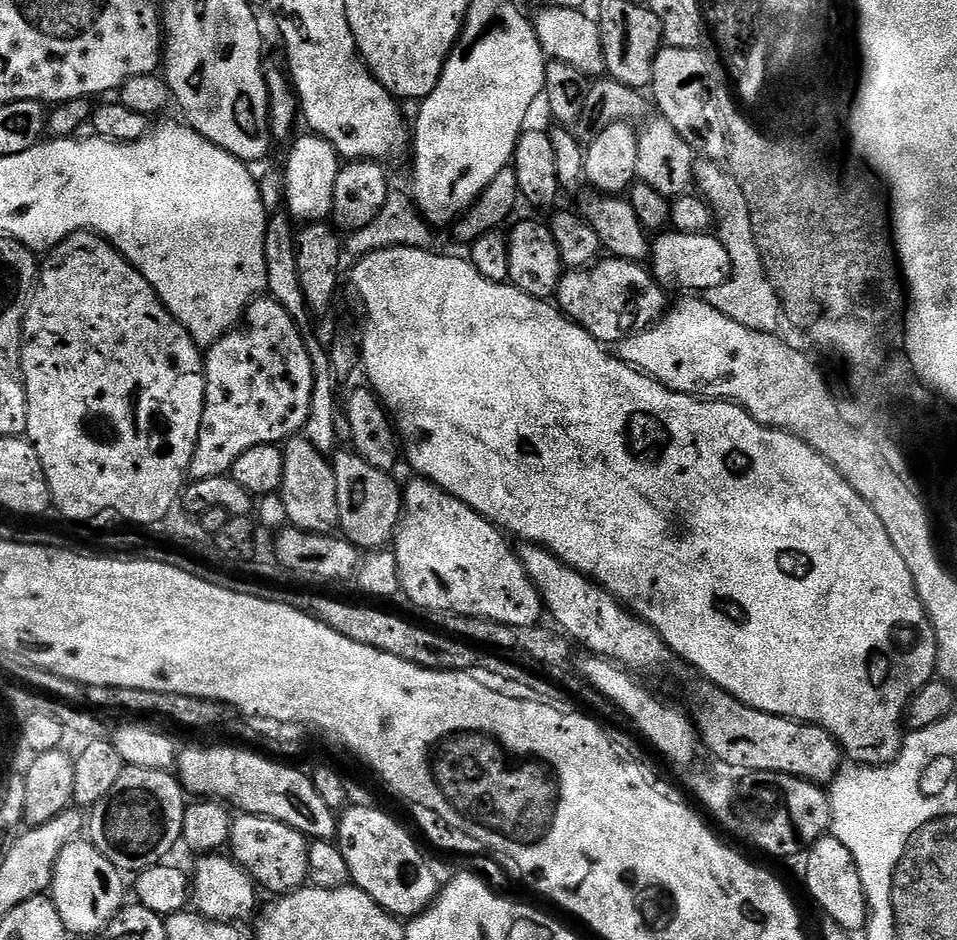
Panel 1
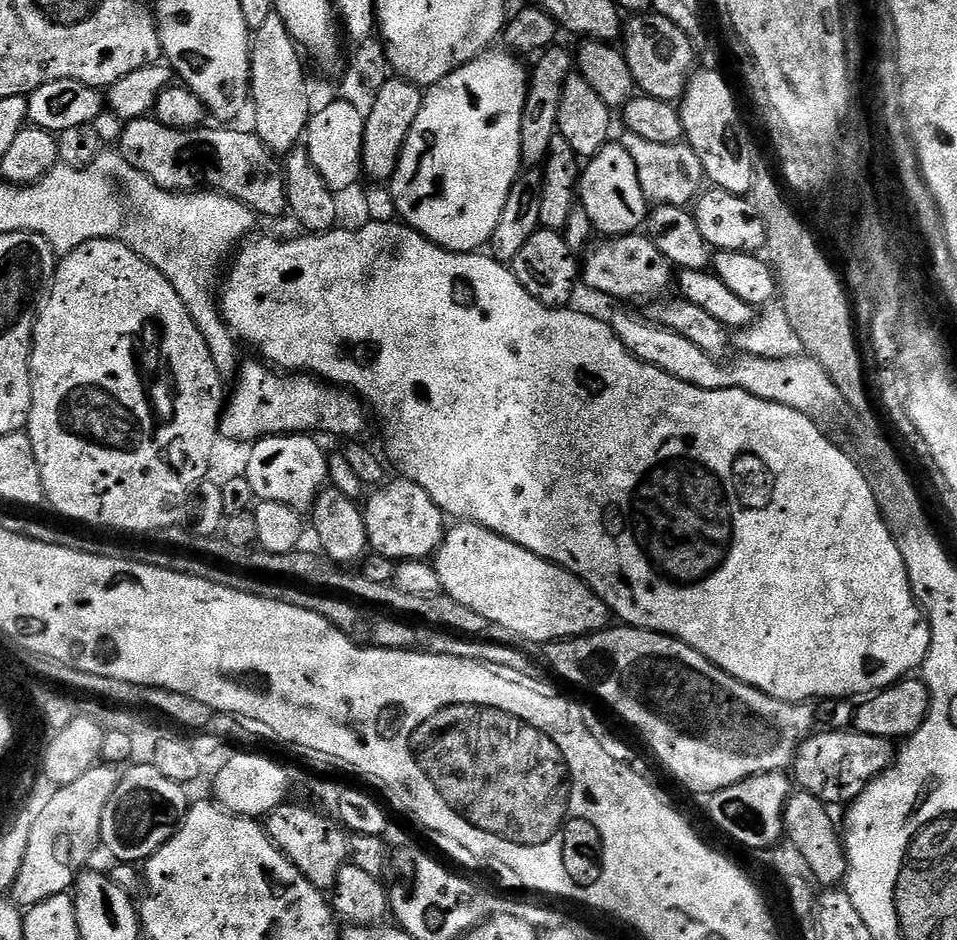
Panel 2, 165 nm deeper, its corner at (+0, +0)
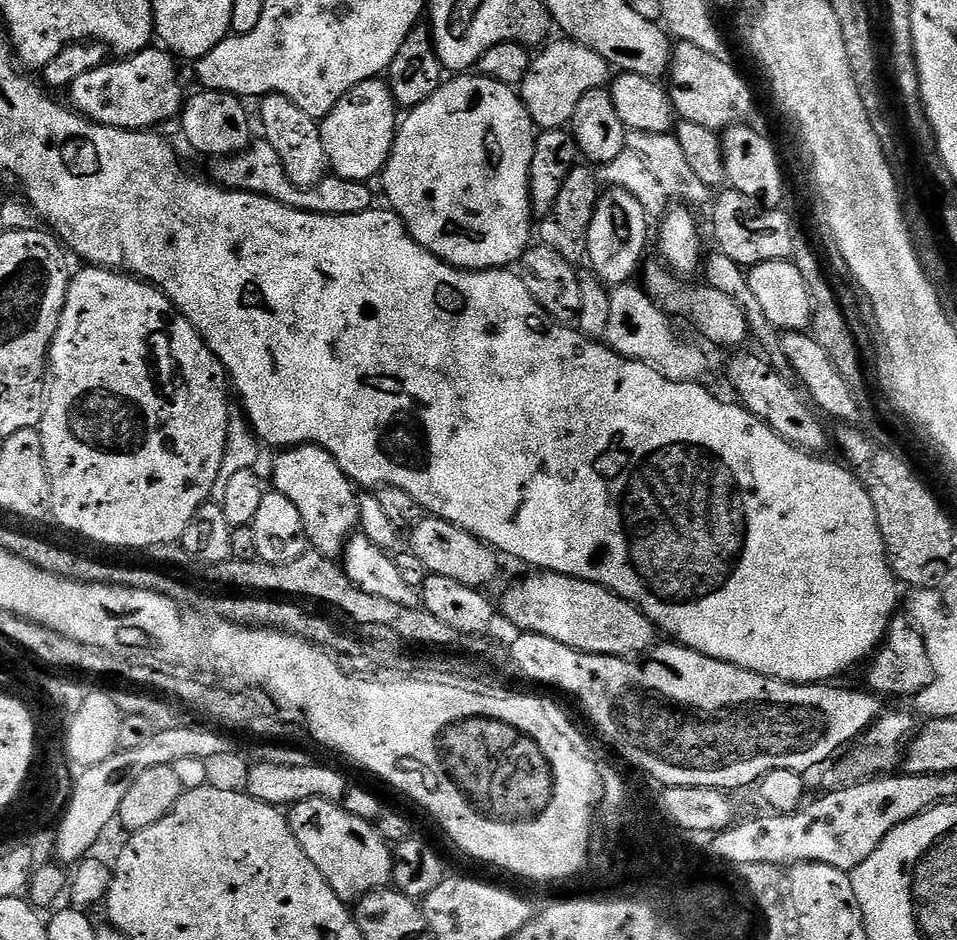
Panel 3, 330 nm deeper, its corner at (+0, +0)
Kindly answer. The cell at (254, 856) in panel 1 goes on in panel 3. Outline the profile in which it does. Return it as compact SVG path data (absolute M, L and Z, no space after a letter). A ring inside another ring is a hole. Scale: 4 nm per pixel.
M314 796L311 800L299 800L291 805L287 817L288 824L294 830L294 838L298 838L298 846L306 850L306 858L310 858L314 866L318 866L322 878L326 878L326 882L334 890L334 894L338 894L340 900L355 902L366 894L389 887L393 883L394 852L373 821L358 818L347 812L343 803L326 800L323 796Z

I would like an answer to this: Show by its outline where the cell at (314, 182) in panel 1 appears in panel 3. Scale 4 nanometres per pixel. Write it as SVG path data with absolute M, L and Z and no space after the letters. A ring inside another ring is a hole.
M383 79L367 80L344 95L344 99L319 121L322 146L326 146L328 167L347 180L372 182L388 164L392 143L396 141L398 105Z

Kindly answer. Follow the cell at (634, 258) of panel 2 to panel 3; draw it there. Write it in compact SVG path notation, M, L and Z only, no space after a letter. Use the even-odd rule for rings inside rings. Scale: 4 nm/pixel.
M659 259L650 260L642 268L642 289L644 295L668 313L669 317L681 316L682 319L689 320L712 344L740 344L744 339L749 339L749 324L746 314L738 308L738 302L712 288L707 282L687 284L684 281L687 279L669 270Z

